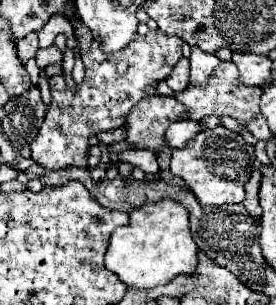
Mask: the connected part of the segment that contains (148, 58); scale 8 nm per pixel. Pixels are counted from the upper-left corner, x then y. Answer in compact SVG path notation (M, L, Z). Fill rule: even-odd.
M78 21L74 25L80 59L86 69L84 81L78 85L76 93L66 87L63 75L49 78L52 91L52 107L46 113L46 119L40 127L38 137L32 141L32 159L46 169L62 169L68 165L86 167L86 151L88 139L98 131L108 131L122 127L130 109L144 97L156 93L156 83L166 79L172 67L182 57L184 41L176 35L166 35L160 29L150 31L146 37L136 37L124 51L116 51L116 55L108 55L100 51L100 45L92 39L88 27Z

